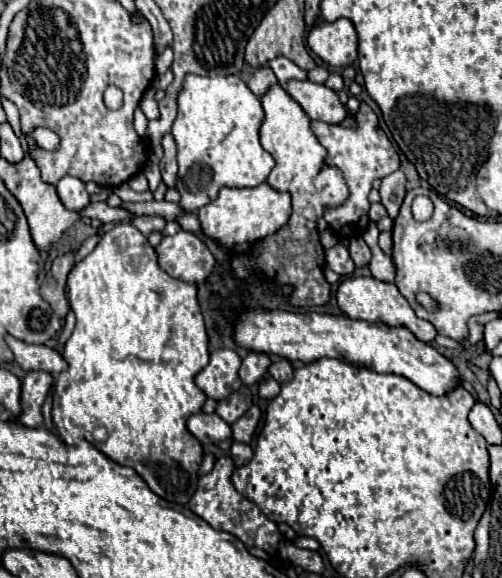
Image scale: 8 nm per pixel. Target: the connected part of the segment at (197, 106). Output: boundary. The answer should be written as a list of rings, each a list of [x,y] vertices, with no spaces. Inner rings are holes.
[[[185,74],[183,88],[177,96],[177,118],[173,122],[171,134],[177,144],[177,190],[181,194],[181,206],[187,212],[193,212],[211,200],[217,198],[217,192],[223,186],[229,188],[251,188],[265,182],[269,176],[275,160],[273,156],[263,150],[259,142],[259,126],[261,126],[261,100],[255,96],[249,86],[239,76],[197,76],[197,74]]]

